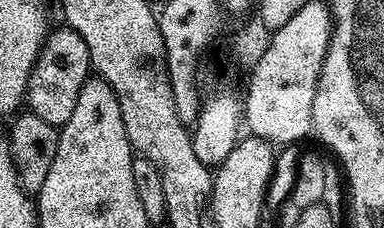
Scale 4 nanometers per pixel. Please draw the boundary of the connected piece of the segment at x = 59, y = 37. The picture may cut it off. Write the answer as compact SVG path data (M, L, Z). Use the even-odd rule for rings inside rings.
M60 26L46 33L43 45L31 67L31 77L25 93L26 107L37 118L56 126L69 122L73 115L73 106L77 106L77 94L81 94L81 86L92 75L93 69L89 58L89 46L85 46L85 38L77 34L77 30Z

